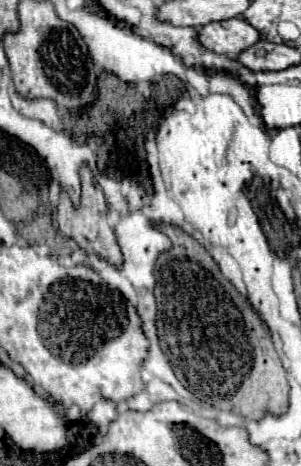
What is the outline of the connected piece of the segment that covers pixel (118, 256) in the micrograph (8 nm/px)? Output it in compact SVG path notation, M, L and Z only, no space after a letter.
M82 164L80 168L80 178L82 178L82 198L80 204L74 206L68 192L60 192L58 196L58 206L56 206L56 220L58 220L58 230L62 232L62 236L68 236L72 240L76 240L80 244L82 250L86 252L94 252L102 258L106 258L110 264L120 266L122 264L122 252L120 246L116 242L114 230L108 224L108 206L106 206L106 198L102 194L102 188L96 186L94 182L94 174L88 168L88 164Z

